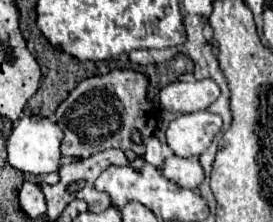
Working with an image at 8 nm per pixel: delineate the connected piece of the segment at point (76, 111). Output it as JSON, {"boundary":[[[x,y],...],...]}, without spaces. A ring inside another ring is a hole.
{"boundary":[[[114,69],[106,75],[96,75],[84,79],[76,85],[74,91],[58,105],[56,109],[56,125],[62,129],[64,139],[60,145],[60,153],[64,157],[92,157],[104,149],[116,148],[126,151],[132,149],[136,153],[144,153],[144,145],[150,135],[156,131],[158,109],[146,99],[148,79],[136,71]],[[132,133],[142,133],[142,145],[132,141]]]}

